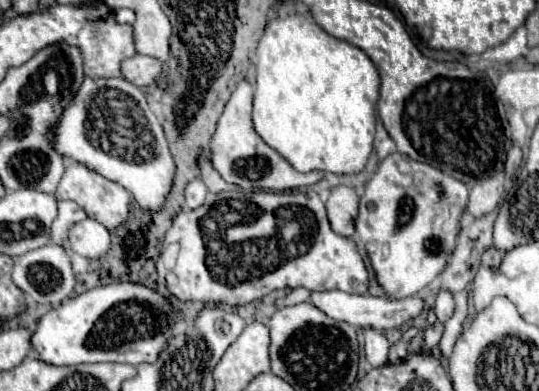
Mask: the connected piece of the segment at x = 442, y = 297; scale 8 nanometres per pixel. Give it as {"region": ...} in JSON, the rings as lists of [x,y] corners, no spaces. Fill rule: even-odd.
{"region":[[[440,292],[436,296],[436,306],[434,306],[434,312],[438,316],[438,322],[446,322],[452,314],[454,314],[454,298],[450,292]]]}

